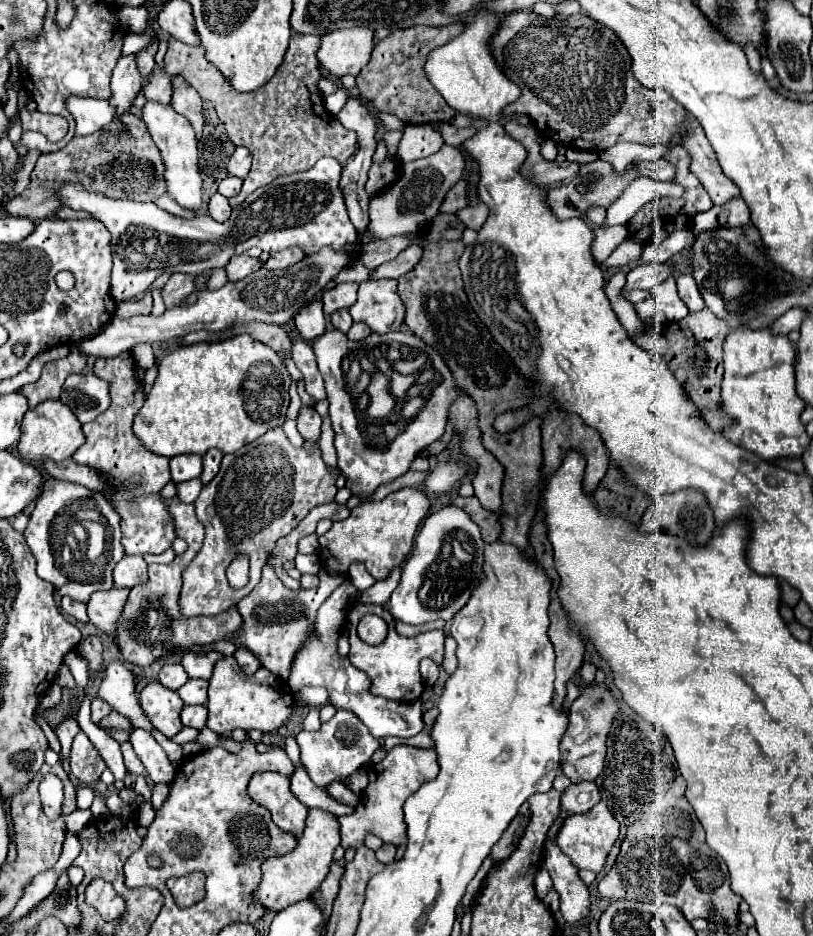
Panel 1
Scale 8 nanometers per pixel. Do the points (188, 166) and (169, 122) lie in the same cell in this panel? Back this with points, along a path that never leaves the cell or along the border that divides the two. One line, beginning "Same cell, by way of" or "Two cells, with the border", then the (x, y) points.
Same cell, by way of (188, 163), (181, 153)

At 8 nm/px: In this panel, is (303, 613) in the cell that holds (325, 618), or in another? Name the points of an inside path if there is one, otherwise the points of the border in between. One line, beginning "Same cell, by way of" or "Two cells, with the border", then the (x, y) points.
Two cells, with the border (303, 642), (311, 633), (311, 624), (314, 624), (320, 605), (323, 605), (324, 601), (334, 592)

